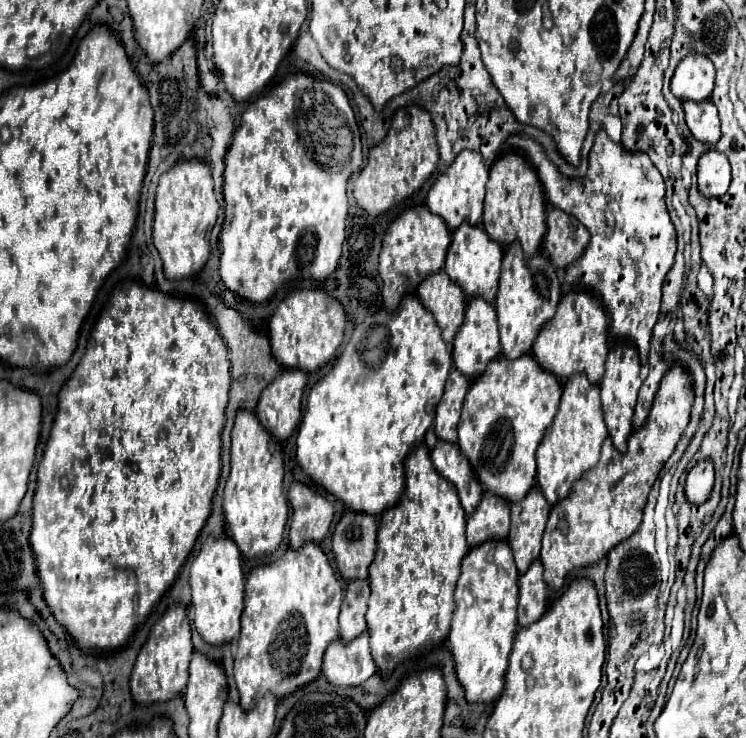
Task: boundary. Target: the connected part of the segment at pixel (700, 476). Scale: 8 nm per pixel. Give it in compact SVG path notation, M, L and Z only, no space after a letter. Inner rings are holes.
M698 462L686 476L686 500L694 506L700 506L708 500L708 494L714 486L714 466L712 462Z

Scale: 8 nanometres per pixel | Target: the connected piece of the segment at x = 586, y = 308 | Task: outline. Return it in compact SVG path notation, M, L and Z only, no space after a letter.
M570 290L560 298L554 318L542 324L532 344L532 354L544 370L550 370L560 380L566 380L576 372L584 372L592 382L600 382L608 354L608 324L606 310L598 298L586 290Z

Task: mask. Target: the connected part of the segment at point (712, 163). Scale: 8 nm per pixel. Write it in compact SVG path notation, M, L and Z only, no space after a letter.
M710 150L698 162L698 192L706 198L720 198L730 186L730 166L724 154Z

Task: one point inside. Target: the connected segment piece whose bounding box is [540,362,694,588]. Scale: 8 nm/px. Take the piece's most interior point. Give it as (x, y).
(605, 506)

